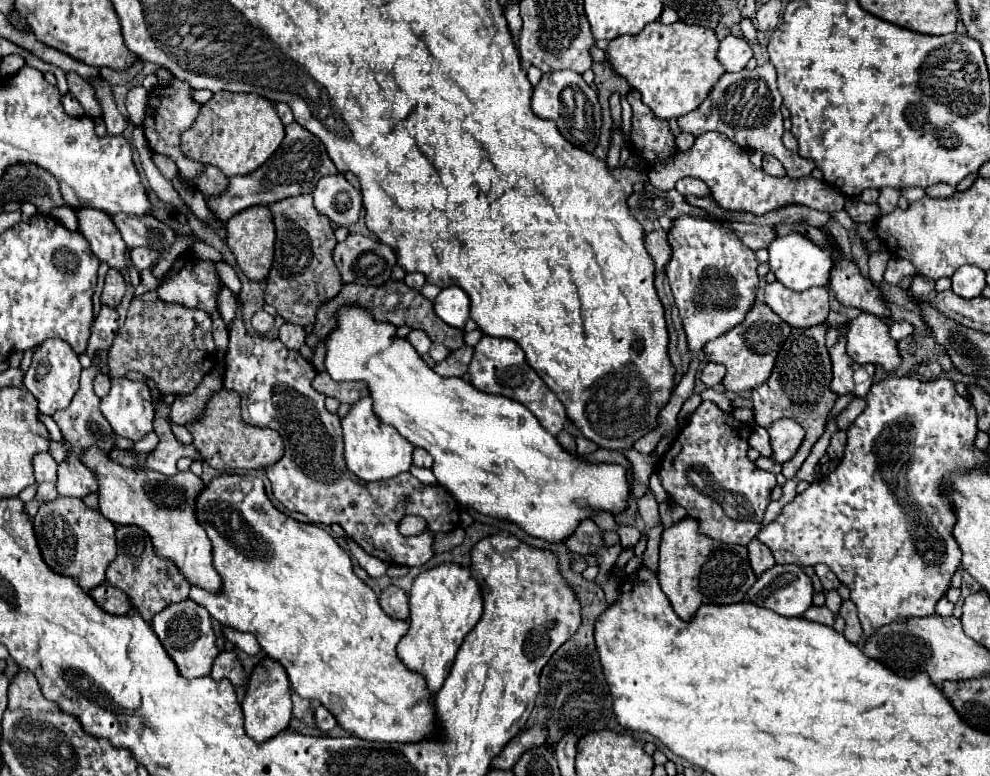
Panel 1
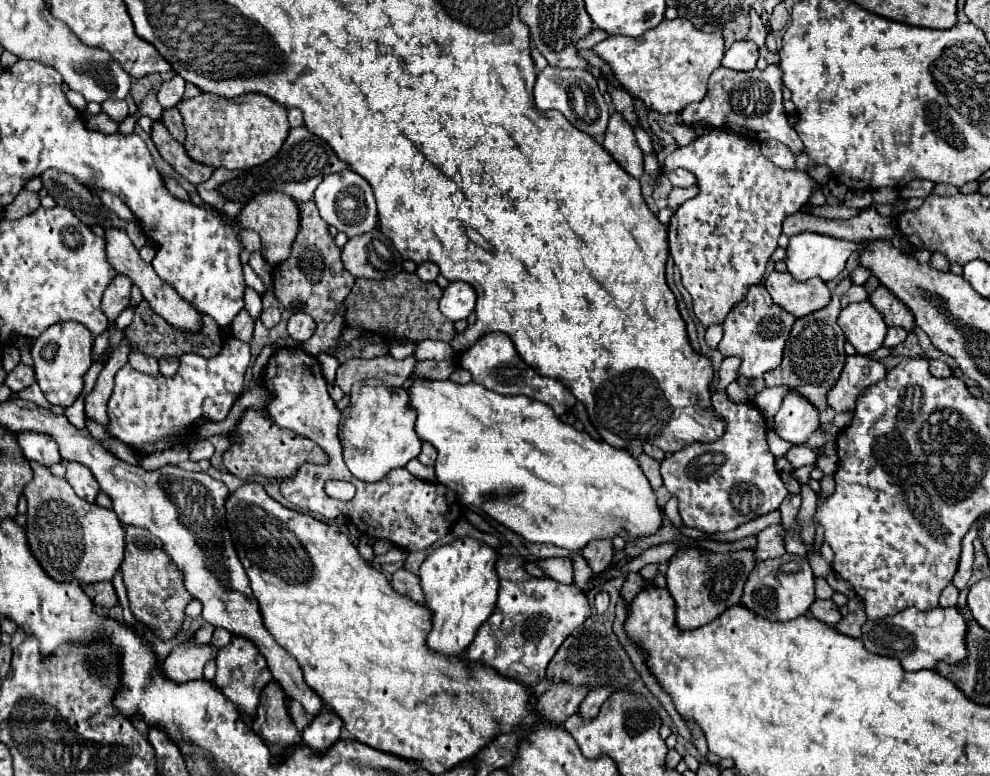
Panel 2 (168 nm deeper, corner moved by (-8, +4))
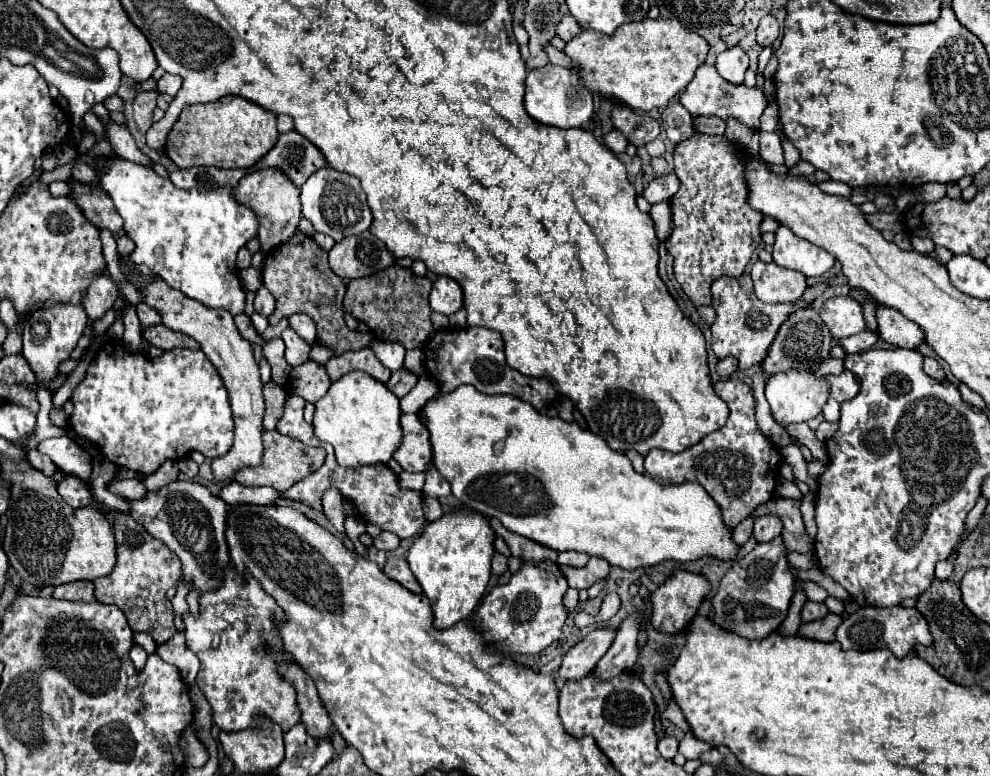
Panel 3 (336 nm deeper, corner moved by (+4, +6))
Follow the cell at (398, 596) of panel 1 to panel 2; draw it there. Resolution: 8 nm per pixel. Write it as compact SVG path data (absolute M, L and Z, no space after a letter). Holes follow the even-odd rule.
M397 569L397 571L393 573L391 585L395 587L395 591L411 597L411 599L417 601L417 603L423 603L423 601L425 601L425 593L423 593L423 589L421 589L421 579L419 579L415 573L407 571L407 569Z

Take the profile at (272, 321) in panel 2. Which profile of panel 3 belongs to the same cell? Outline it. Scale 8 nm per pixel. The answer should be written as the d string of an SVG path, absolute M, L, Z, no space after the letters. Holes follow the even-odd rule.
M259 287L257 291L257 297L255 297L255 311L263 317L269 317L275 309L275 297L267 291L267 287Z

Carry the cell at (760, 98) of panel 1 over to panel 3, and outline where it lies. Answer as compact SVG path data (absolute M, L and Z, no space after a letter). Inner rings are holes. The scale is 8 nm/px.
M701 65L693 77L693 81L685 87L685 91L681 93L681 105L691 113L691 115L705 115L705 117L719 117L723 121L727 121L729 117L737 119L739 123L751 127L751 129L759 129L761 123L761 113L767 107L767 99L763 95L763 91L755 85L755 87L747 87L747 85L733 85L727 83L713 65Z

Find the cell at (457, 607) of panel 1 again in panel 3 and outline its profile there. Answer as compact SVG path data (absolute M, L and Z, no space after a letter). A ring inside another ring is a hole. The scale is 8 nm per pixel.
M457 509L455 513L429 523L423 535L413 541L407 563L431 601L435 629L449 629L455 623L469 619L475 611L491 577L491 557L495 551L493 539L495 533L483 515Z

